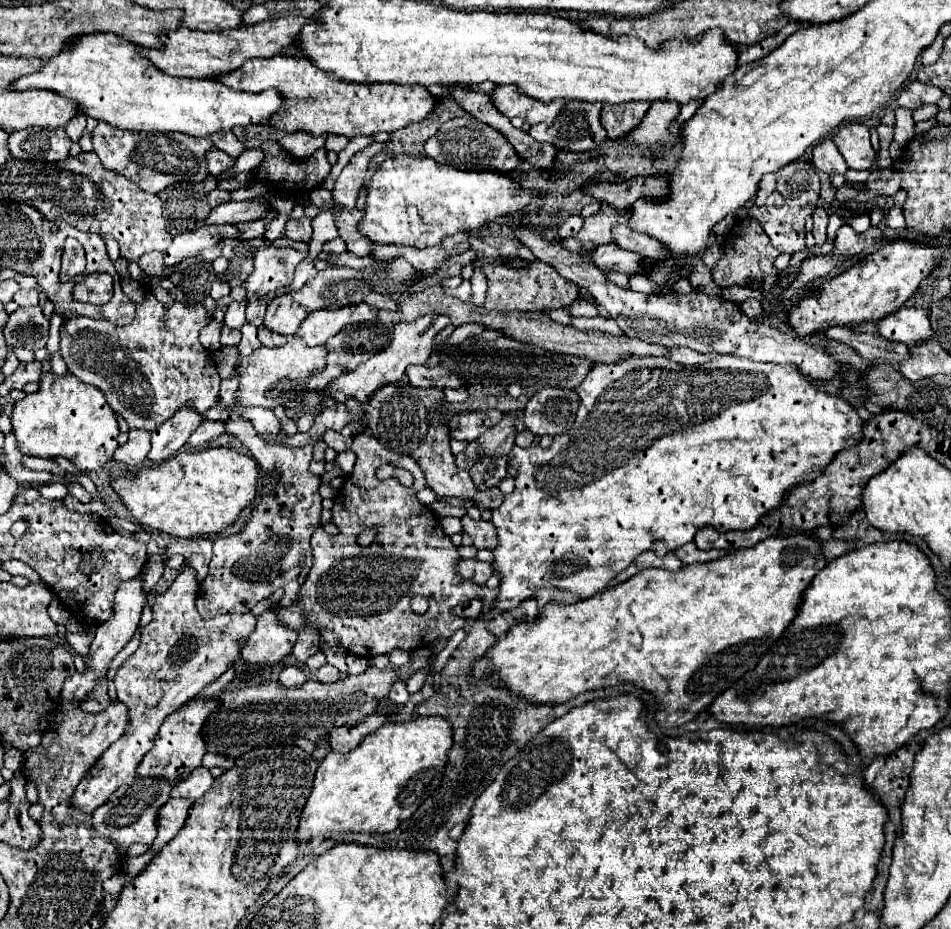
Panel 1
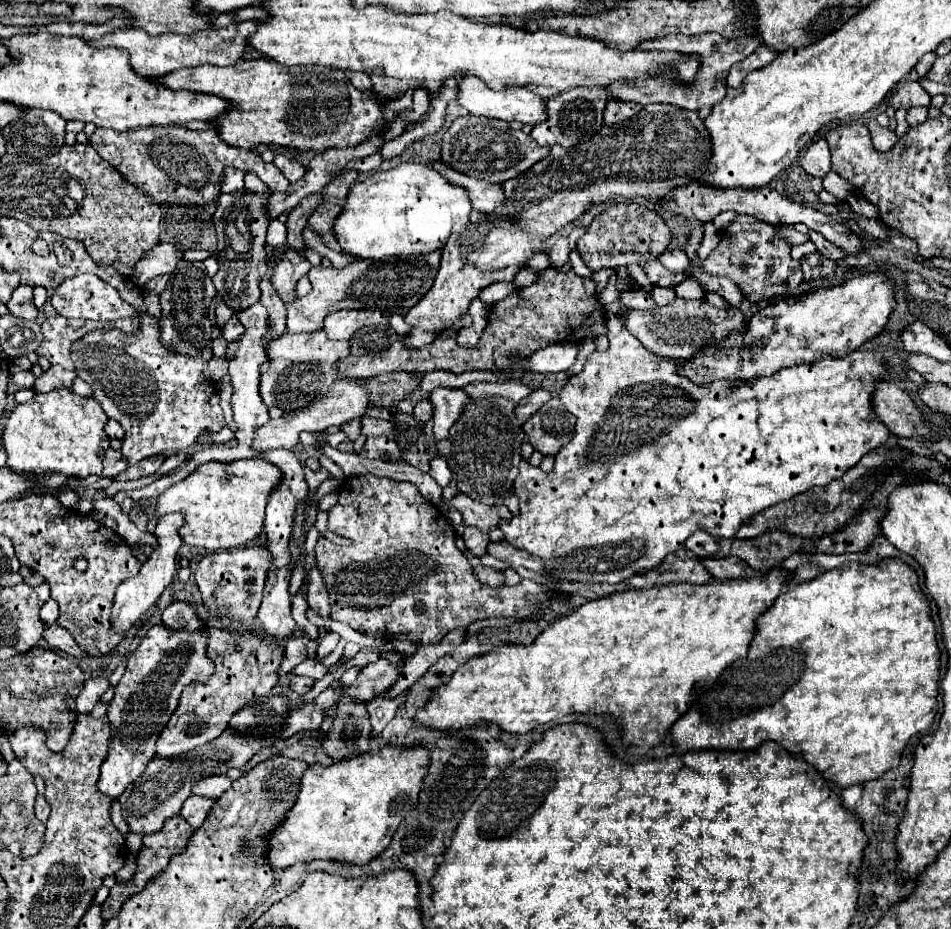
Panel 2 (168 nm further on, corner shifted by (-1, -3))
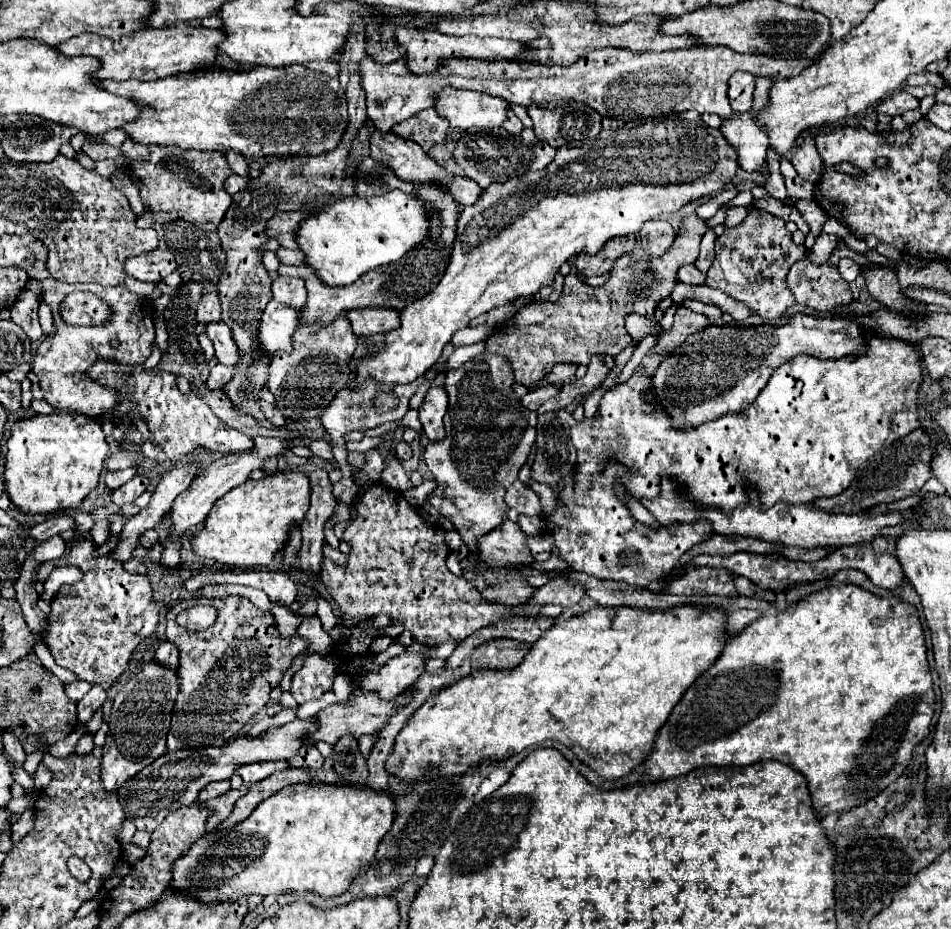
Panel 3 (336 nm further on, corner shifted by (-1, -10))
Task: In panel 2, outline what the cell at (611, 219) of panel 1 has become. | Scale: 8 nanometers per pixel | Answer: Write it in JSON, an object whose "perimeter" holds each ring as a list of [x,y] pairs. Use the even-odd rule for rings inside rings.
{"perimeter":[[[614,203],[594,217],[592,225],[578,241],[578,253],[592,271],[600,271],[626,265],[644,265],[662,255],[670,241],[672,231],[660,213],[638,203]]]}

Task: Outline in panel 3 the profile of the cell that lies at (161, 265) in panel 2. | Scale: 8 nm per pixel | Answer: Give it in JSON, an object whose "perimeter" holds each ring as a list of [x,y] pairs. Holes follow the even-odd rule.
{"perimeter":[[[164,250],[144,252],[140,256],[126,260],[126,274],[144,282],[160,282],[162,278],[172,274],[176,268],[178,264],[174,260],[174,254]]]}

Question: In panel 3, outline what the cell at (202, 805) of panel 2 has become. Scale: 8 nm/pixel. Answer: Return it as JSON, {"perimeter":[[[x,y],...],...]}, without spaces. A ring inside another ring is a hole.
{"perimeter":[[[242,786],[238,790],[230,790],[226,792],[224,796],[218,796],[218,798],[212,798],[212,800],[206,800],[206,802],[200,802],[200,806],[204,810],[210,810],[210,816],[206,818],[206,830],[214,830],[218,826],[218,822],[226,820],[234,808],[234,802],[244,796],[248,790],[248,786]]]}

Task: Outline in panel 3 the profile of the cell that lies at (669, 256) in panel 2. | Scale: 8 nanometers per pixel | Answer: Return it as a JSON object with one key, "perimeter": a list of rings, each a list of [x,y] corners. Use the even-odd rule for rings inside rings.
{"perimeter":[[[686,264],[678,270],[678,280],[686,284],[704,284],[704,276],[698,272],[694,264]]]}

